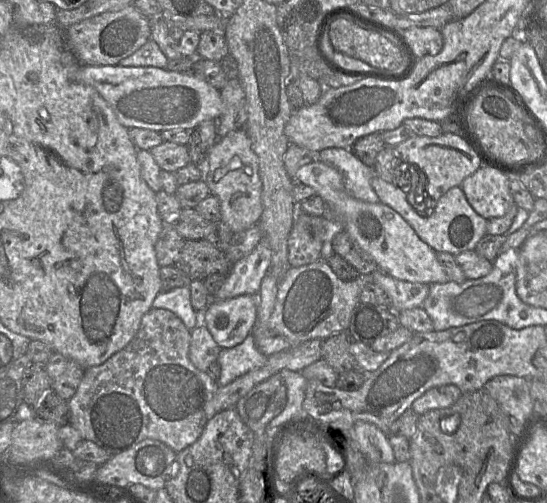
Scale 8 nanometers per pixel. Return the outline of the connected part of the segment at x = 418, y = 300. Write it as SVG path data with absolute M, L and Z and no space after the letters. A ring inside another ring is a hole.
M380 269L372 273L372 283L382 288L391 300L397 314L403 310L422 307L429 293L429 285L397 280Z

